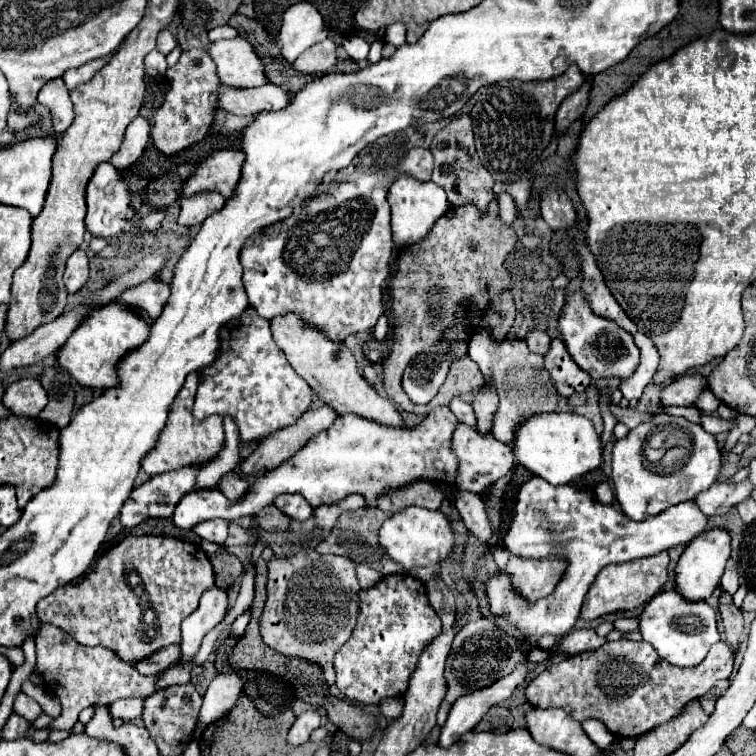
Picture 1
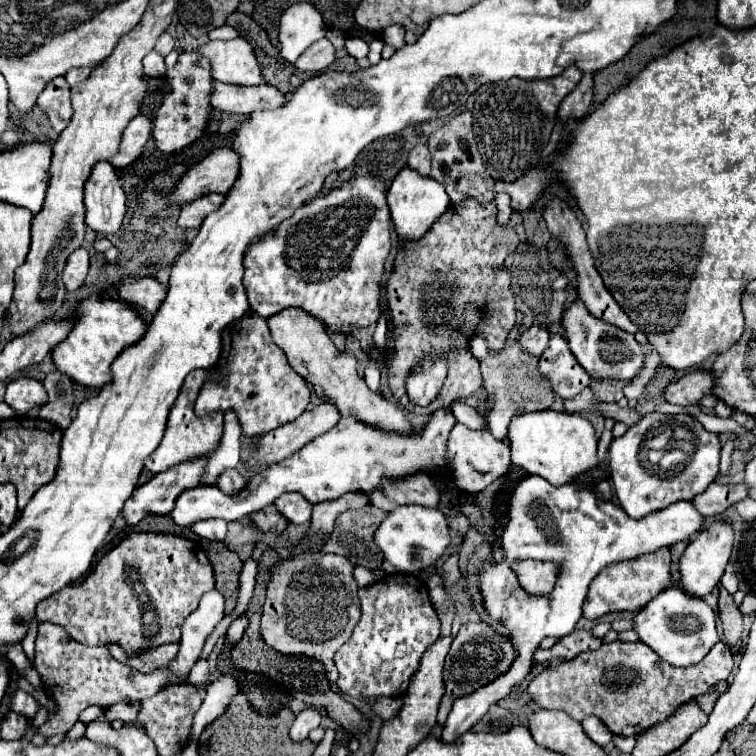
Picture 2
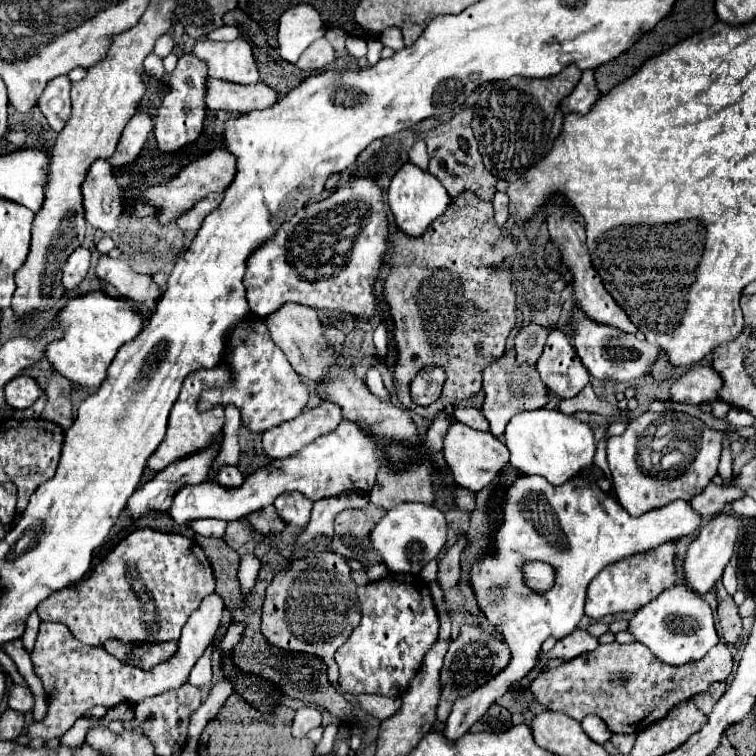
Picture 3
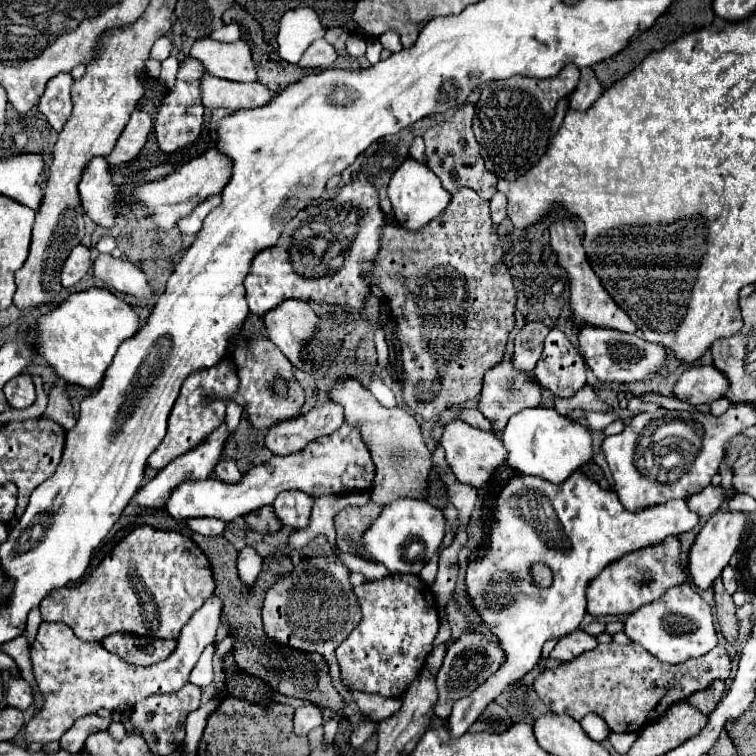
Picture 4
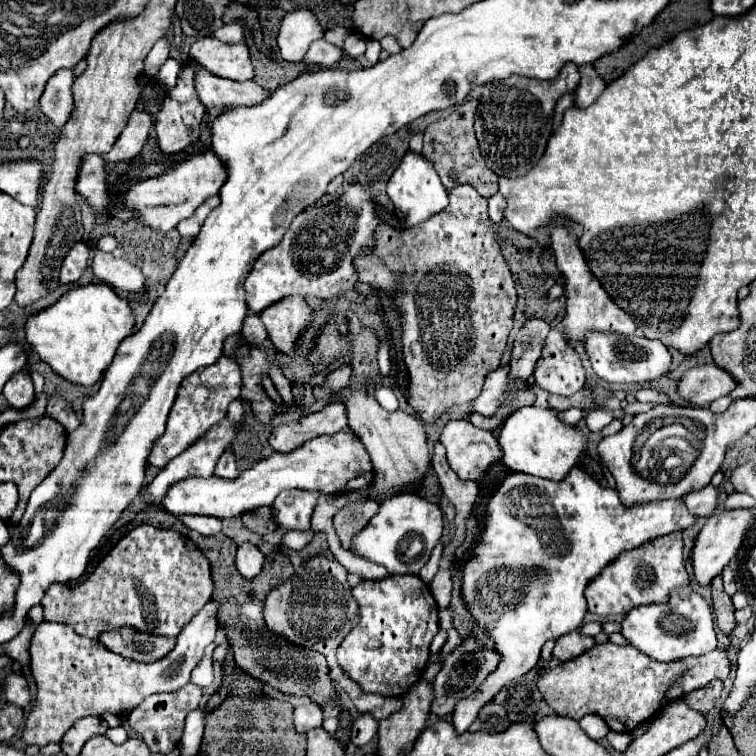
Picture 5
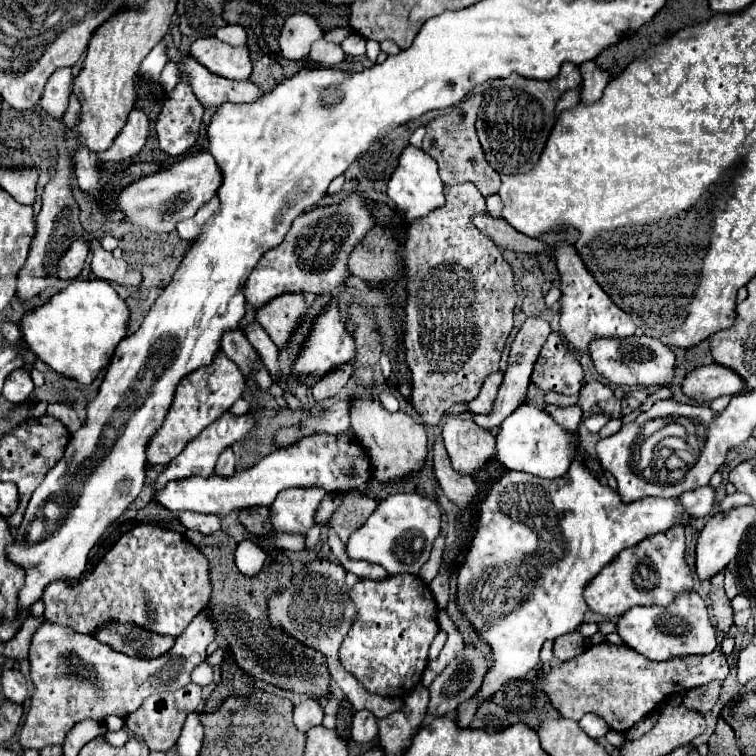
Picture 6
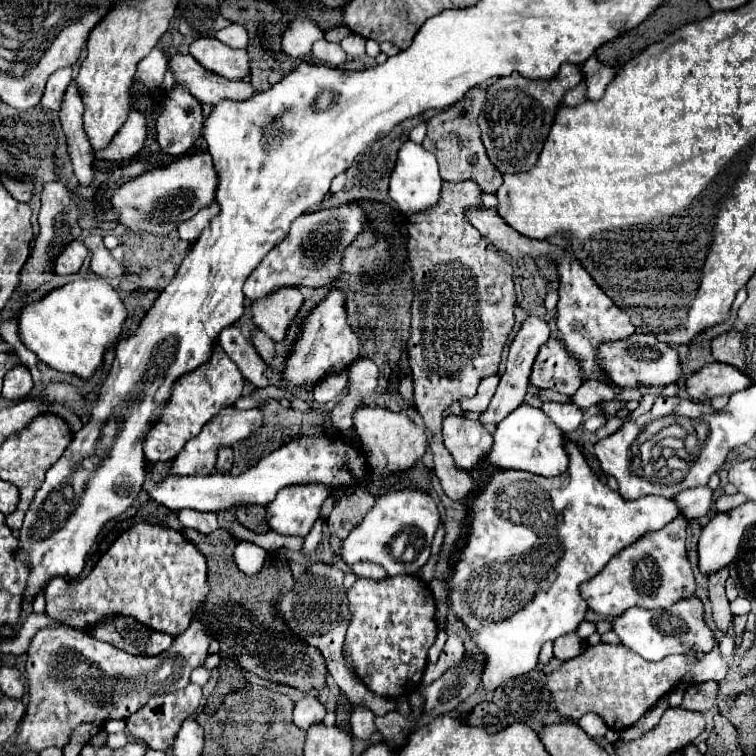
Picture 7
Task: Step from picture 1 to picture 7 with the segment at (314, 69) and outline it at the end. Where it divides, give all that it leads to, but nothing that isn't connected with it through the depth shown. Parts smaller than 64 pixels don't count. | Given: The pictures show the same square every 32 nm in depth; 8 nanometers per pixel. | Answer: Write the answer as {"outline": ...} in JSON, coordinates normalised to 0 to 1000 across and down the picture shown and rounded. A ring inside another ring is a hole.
{"outline":[[[421,53],[413,61],[413,74],[421,77],[431,87],[452,87],[458,79],[458,69],[450,63],[450,58],[434,56],[434,53]]]}

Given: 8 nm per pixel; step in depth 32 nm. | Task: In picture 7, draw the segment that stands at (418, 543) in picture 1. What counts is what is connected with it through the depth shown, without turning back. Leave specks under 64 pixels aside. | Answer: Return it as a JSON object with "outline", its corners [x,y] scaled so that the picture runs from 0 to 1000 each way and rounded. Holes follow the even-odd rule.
{"outline":[[[550,646],[529,648],[529,651],[513,651],[513,653],[497,659],[497,667],[495,667],[492,677],[487,677],[487,683],[463,704],[460,714],[452,717],[452,741],[458,746],[468,746],[468,743],[495,743],[495,746],[503,746],[503,749],[508,749],[513,762],[550,759],[550,754],[556,749],[561,749],[566,735],[569,735],[569,720],[571,720],[571,712],[574,712],[574,706],[579,701],[579,693],[582,693],[579,669],[563,651],[556,651]],[[540,698],[548,698],[548,701],[561,706],[561,733],[550,735],[548,743],[542,743],[542,746],[526,743],[516,733],[519,714],[529,704],[540,701]]]}

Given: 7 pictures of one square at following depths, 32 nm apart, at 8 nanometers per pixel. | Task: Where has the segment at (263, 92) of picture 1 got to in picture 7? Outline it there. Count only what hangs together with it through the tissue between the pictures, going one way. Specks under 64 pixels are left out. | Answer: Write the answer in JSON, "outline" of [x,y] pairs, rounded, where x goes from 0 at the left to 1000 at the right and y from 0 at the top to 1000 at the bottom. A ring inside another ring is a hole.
{"outline":[[[233,71],[225,79],[233,108],[243,111],[267,138],[283,140],[291,132],[331,132],[341,119],[325,106],[302,106],[283,101],[270,87],[265,87],[251,71]]]}

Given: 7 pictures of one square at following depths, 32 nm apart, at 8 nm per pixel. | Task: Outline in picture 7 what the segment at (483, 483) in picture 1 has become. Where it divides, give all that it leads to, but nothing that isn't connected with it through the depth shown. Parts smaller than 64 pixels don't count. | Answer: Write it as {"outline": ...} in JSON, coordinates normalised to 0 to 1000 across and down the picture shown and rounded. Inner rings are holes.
{"outline":[[[590,550],[587,553],[587,590],[598,601],[603,619],[622,624],[632,616],[651,595],[651,574],[630,556],[614,550]]]}

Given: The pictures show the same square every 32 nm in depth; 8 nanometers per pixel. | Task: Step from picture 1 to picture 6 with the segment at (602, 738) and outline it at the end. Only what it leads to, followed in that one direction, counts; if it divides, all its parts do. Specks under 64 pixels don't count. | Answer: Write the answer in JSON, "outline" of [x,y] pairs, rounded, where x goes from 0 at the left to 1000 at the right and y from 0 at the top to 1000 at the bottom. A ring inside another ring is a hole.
{"outline":[[[778,944],[778,947],[772,947],[770,952],[767,952],[767,963],[780,974],[780,976],[796,976],[807,963],[804,963],[804,958],[799,955],[799,952],[794,952],[794,947],[788,947],[788,944]]]}

